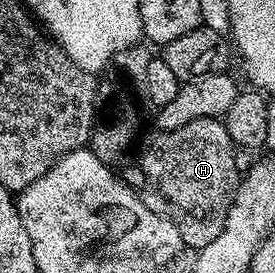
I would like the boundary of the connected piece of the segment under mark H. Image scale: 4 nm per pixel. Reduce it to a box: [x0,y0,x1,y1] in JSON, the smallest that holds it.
[142,118,240,252]

